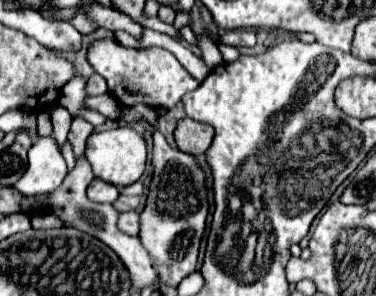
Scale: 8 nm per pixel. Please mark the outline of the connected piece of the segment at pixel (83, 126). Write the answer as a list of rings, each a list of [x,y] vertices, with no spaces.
[[[74,118],[72,120],[70,132],[68,132],[68,142],[72,144],[72,150],[74,150],[74,158],[76,160],[78,160],[78,156],[82,156],[84,146],[86,146],[86,138],[92,134],[92,130],[94,128],[84,118]]]

